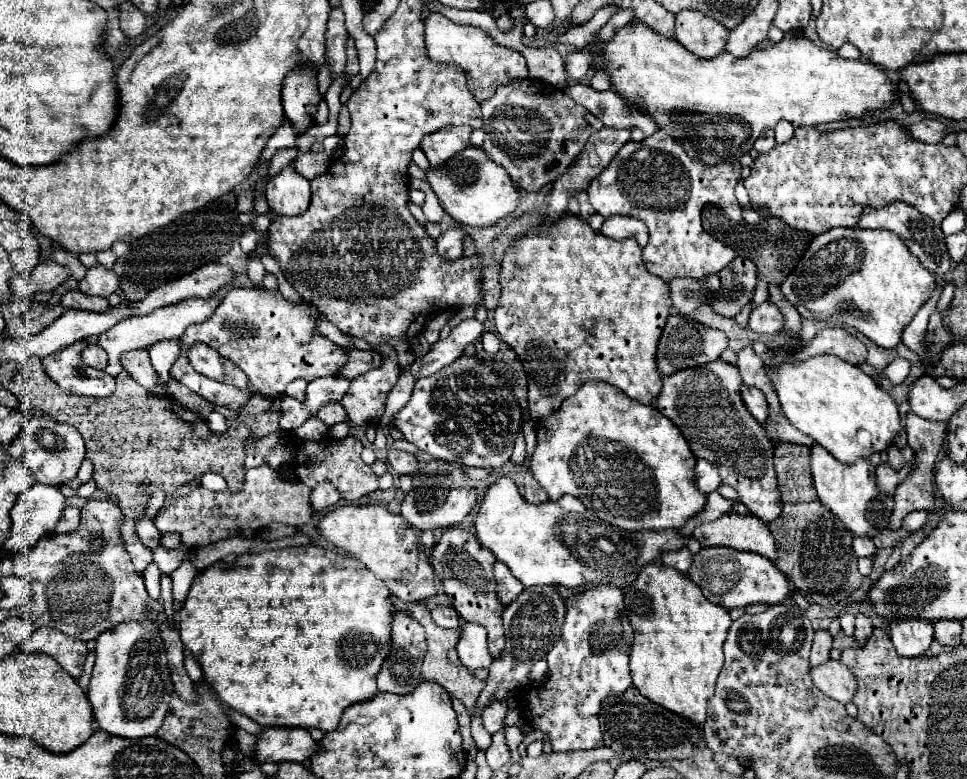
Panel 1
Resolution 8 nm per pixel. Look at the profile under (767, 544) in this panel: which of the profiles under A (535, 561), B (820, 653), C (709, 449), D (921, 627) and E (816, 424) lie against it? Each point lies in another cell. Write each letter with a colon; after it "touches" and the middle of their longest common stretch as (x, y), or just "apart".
A: touches (697, 540)
B: apart
C: touches (757, 517)
D: apart
E: apart

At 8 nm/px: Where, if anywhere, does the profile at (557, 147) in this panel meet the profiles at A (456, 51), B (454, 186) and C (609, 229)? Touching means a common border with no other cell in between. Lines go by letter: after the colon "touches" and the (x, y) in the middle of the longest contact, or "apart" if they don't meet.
A: touches (511, 81)
B: touches (501, 166)
C: apart

